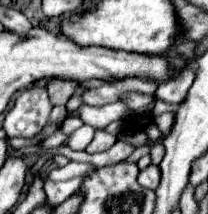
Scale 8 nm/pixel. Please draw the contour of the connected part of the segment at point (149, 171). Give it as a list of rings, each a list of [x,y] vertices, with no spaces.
[[[150,164],[148,168],[140,170],[138,184],[144,186],[144,188],[148,188],[148,190],[156,190],[158,184],[160,184],[160,168],[154,166],[154,164]]]

